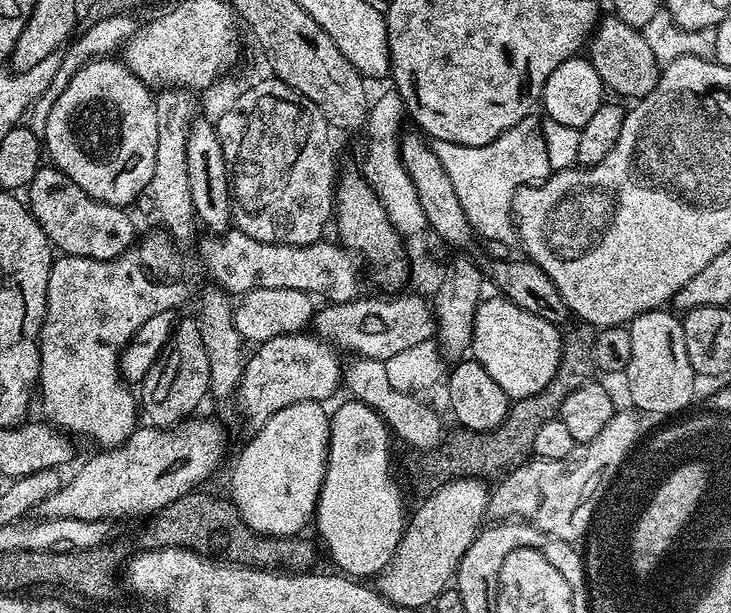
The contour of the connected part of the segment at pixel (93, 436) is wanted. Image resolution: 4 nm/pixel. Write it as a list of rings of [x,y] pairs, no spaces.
[[[156,236],[141,239],[138,246],[129,248],[116,260],[61,255],[52,261],[46,314],[40,331],[38,404],[40,400],[44,407],[43,419],[52,427],[73,438],[85,436],[100,450],[125,444],[138,427],[138,396],[122,375],[122,350],[131,344],[136,332],[146,326],[154,314],[179,309],[179,304],[188,296],[187,278],[176,276],[180,272],[180,260],[172,249],[173,241],[163,239]]]

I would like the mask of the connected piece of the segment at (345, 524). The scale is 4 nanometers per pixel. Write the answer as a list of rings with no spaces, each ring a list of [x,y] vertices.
[[[348,398],[331,413],[328,468],[316,503],[314,529],[345,576],[379,577],[404,537],[404,492],[392,473],[392,444],[387,422],[369,404]]]

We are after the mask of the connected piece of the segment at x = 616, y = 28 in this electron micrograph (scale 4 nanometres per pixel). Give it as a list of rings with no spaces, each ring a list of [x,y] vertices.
[[[615,14],[605,15],[596,25],[596,31],[586,45],[586,58],[594,70],[598,70],[598,78],[602,78],[609,93],[629,96],[632,102],[643,100],[660,81],[662,66],[654,58],[654,50],[650,50],[650,42],[646,42],[643,31],[622,22]]]

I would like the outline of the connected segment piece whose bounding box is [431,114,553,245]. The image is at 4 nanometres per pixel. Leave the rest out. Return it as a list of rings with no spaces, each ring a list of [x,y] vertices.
[[[533,114],[522,118],[518,126],[510,126],[510,130],[486,146],[462,146],[445,140],[432,140],[431,146],[446,174],[450,174],[450,182],[454,182],[458,202],[462,202],[462,210],[466,210],[473,233],[477,237],[485,236],[496,244],[515,245],[518,237],[516,221],[512,218],[512,203],[516,191],[543,182],[553,173],[547,157],[541,117]]]

